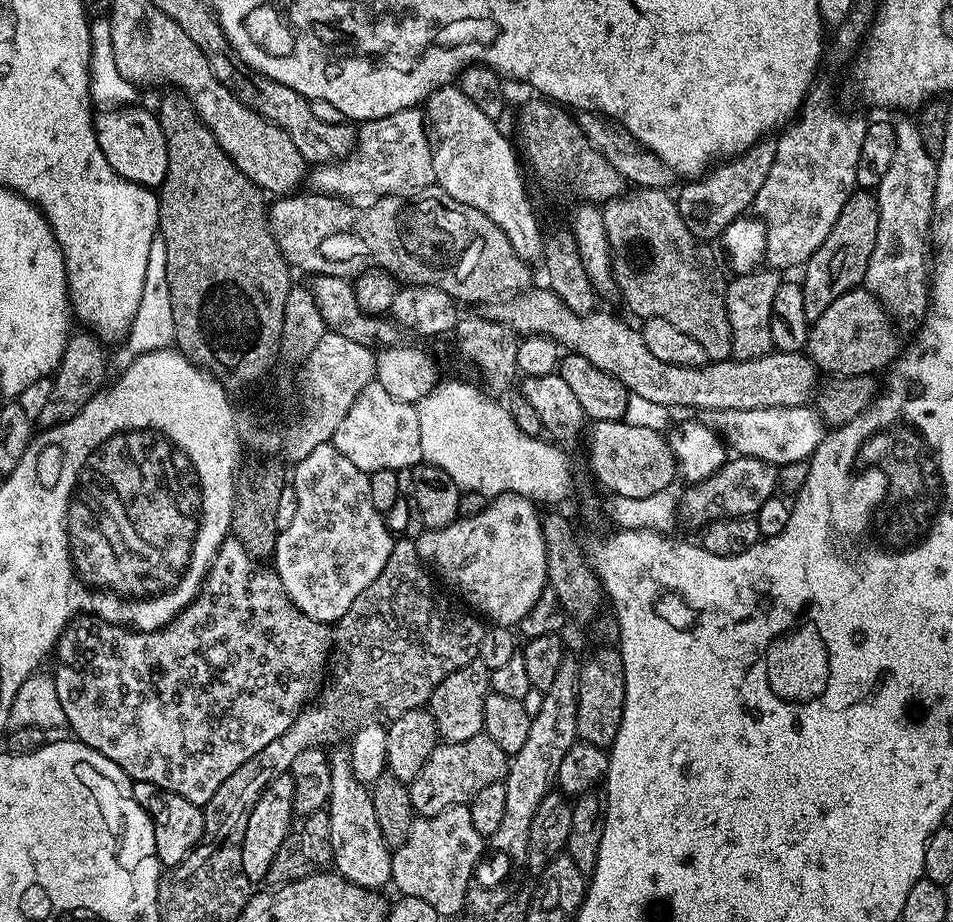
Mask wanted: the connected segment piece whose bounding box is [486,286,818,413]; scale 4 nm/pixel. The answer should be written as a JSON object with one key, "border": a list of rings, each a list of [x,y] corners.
{"border":[[[529,287],[527,290],[517,292],[507,298],[501,298],[489,303],[486,315],[490,320],[497,320],[508,325],[517,337],[520,338],[547,338],[555,341],[561,349],[569,353],[586,358],[586,362],[594,362],[598,370],[606,370],[622,386],[628,388],[631,395],[638,398],[647,398],[650,402],[658,402],[670,410],[676,408],[704,408],[705,413],[721,412],[722,410],[758,410],[759,408],[799,408],[807,405],[818,391],[818,369],[804,352],[778,352],[771,351],[767,356],[759,356],[753,360],[713,360],[695,368],[694,366],[674,366],[670,362],[662,362],[662,358],[654,358],[646,342],[640,337],[635,327],[623,324],[616,316],[608,312],[597,310],[586,316],[579,316],[572,312],[547,287]]]}

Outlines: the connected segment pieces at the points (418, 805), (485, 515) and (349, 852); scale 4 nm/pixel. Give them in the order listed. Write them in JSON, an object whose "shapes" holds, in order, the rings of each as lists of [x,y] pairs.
{"shapes":[[[[483,734],[466,742],[439,743],[422,770],[409,783],[415,813],[428,819],[451,805],[467,804],[474,794],[478,794],[478,790],[482,790],[482,786],[501,783],[508,772],[509,763],[509,753],[504,752],[494,738]]],[[[508,492],[505,496],[489,499],[481,512],[473,516],[461,515],[450,526],[427,529],[415,539],[416,549],[420,559],[433,571],[439,574],[462,595],[468,596],[481,617],[489,616],[491,623],[496,626],[516,626],[530,606],[538,602],[538,598],[549,587],[548,563],[546,562],[546,542],[540,529],[541,509],[527,496],[516,496]]],[[[332,752],[332,793],[328,796],[326,811],[330,818],[330,842],[327,847],[332,851],[335,871],[347,878],[351,884],[363,888],[384,890],[392,878],[392,853],[383,840],[381,827],[374,816],[372,793],[354,774],[349,753]]]]}

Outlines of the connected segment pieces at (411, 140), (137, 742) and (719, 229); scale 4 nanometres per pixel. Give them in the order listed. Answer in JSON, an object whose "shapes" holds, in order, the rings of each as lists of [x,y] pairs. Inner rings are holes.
{"shapes":[[[[419,107],[398,110],[398,114],[390,114],[386,118],[363,121],[359,125],[353,151],[331,164],[311,169],[311,191],[349,202],[368,202],[381,196],[406,196],[409,192],[420,192],[436,184],[433,147],[425,113]]],[[[229,538],[222,542],[214,562],[208,567],[208,577],[204,579],[198,595],[163,628],[157,628],[154,632],[138,632],[87,614],[80,614],[76,619],[69,620],[54,649],[54,695],[60,703],[63,719],[72,727],[71,735],[80,743],[98,750],[98,754],[110,758],[110,762],[117,764],[133,781],[150,782],[168,792],[182,794],[186,802],[201,806],[207,804],[214,790],[218,790],[218,786],[222,786],[222,782],[226,782],[226,778],[230,778],[230,774],[234,774],[234,770],[238,770],[238,766],[242,766],[246,758],[254,758],[254,754],[258,754],[262,746],[273,744],[293,724],[305,705],[317,695],[318,685],[321,683],[320,671],[323,670],[324,663],[326,668],[334,648],[334,636],[329,625],[320,624],[314,618],[302,614],[302,610],[298,610],[298,606],[294,606],[294,602],[286,594],[276,571],[271,567],[263,567],[266,566],[261,561],[248,556],[242,542]]],[[[765,138],[743,154],[717,163],[699,178],[689,179],[685,183],[688,185],[680,193],[675,193],[674,199],[678,214],[682,214],[682,222],[686,222],[690,234],[705,242],[712,242],[715,236],[716,239],[723,237],[726,226],[755,205],[758,190],[762,190],[762,182],[766,182],[766,174],[770,174],[775,153],[776,140]]]]}

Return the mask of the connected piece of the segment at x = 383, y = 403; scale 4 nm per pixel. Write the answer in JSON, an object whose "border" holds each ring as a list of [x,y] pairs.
{"border":[[[377,382],[370,383],[358,394],[354,406],[350,406],[350,414],[342,418],[330,443],[346,454],[358,470],[369,474],[378,470],[413,469],[422,460],[416,404],[396,401]]]}

